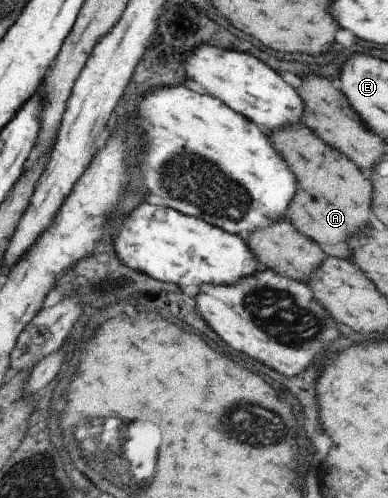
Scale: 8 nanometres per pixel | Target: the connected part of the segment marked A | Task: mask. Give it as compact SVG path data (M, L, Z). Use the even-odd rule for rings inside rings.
M303 123L277 126L267 139L277 149L287 169L293 169L292 174L297 181L295 195L281 217L301 235L315 242L326 256L348 259L348 237L369 227L367 216L372 187L365 173L341 152L321 141Z

